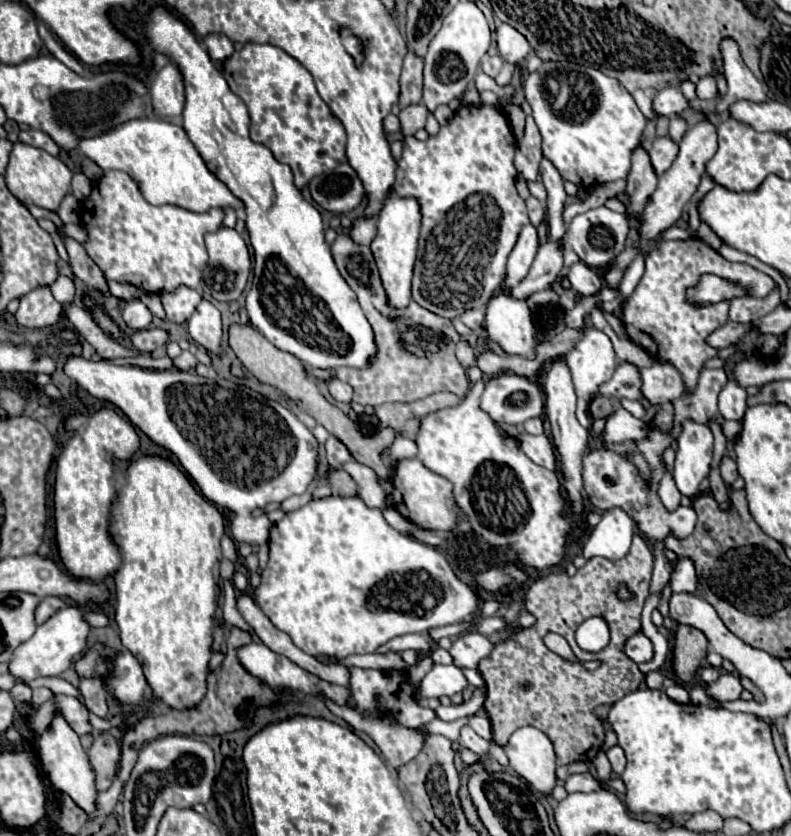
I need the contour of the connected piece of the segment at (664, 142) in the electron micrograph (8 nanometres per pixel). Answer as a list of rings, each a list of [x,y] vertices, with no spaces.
[[[658,137],[652,143],[652,149],[648,151],[648,155],[650,155],[650,163],[652,163],[656,175],[662,175],[672,165],[672,161],[676,159],[678,145],[668,137]]]

